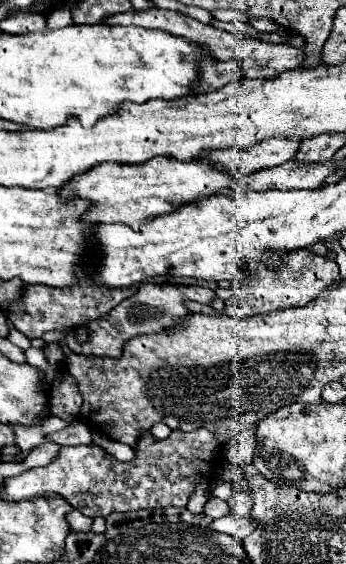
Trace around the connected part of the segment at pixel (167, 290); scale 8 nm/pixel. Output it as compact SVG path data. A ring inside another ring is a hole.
M144 283L140 289L126 297L120 305L116 305L102 321L92 321L88 327L88 341L80 343L74 337L66 337L66 345L82 355L98 355L98 357L120 357L122 355L122 345L134 337L134 335L144 335L152 331L160 331L172 325L182 323L182 317L188 315L184 307L184 299L192 299L198 303L208 305L212 299L216 299L214 291L208 287L176 287L176 285L156 285L156 283Z

